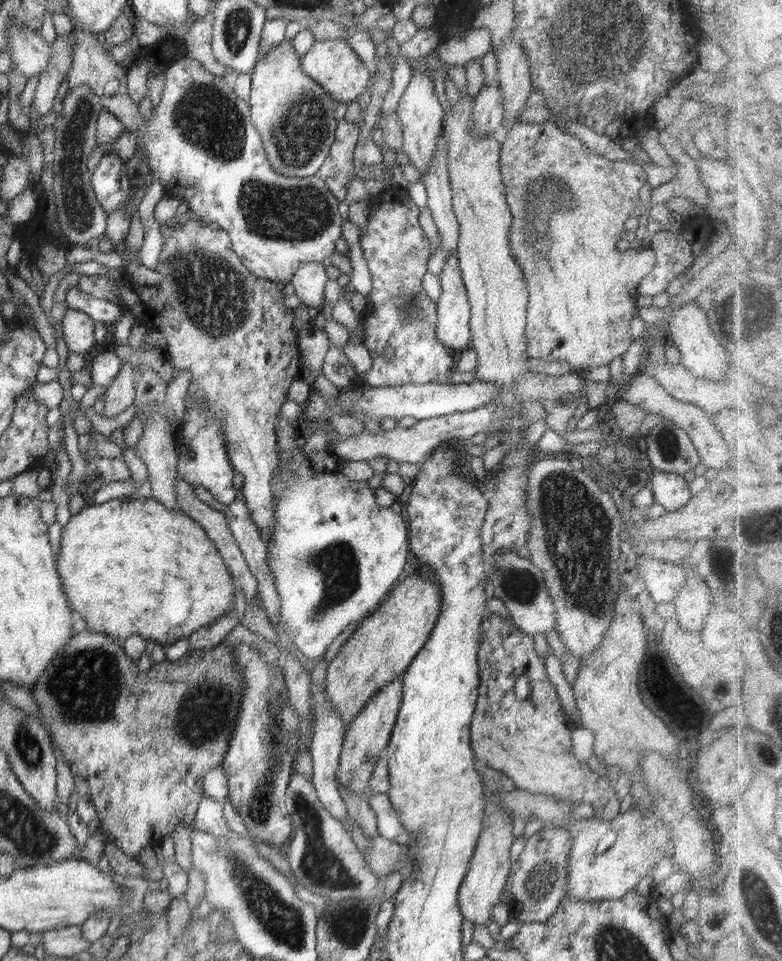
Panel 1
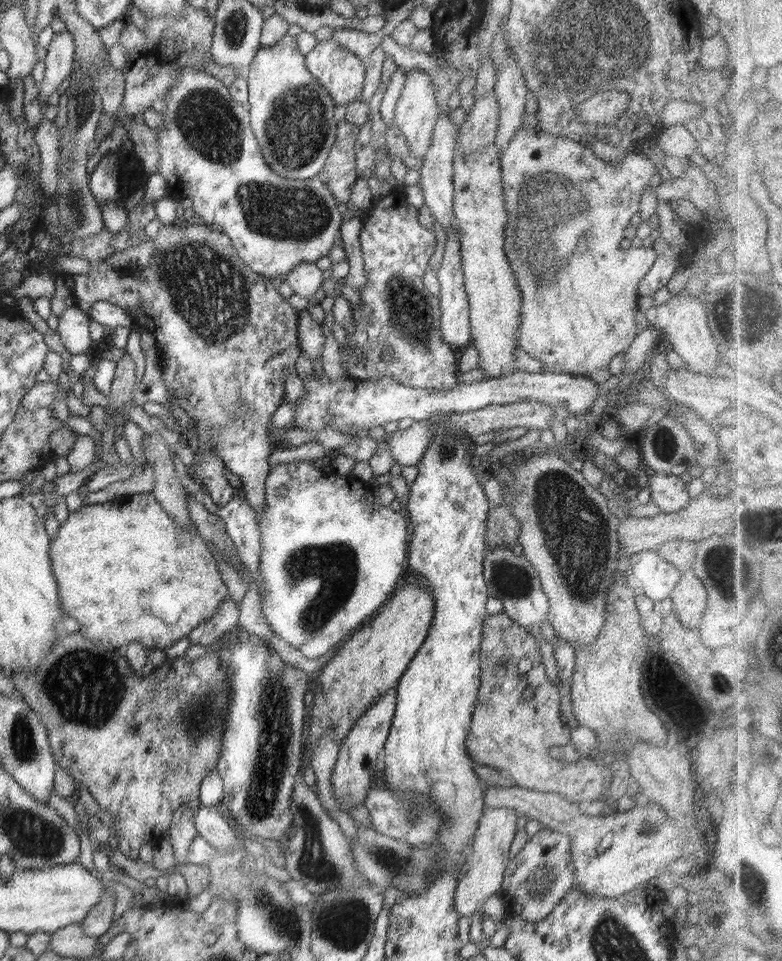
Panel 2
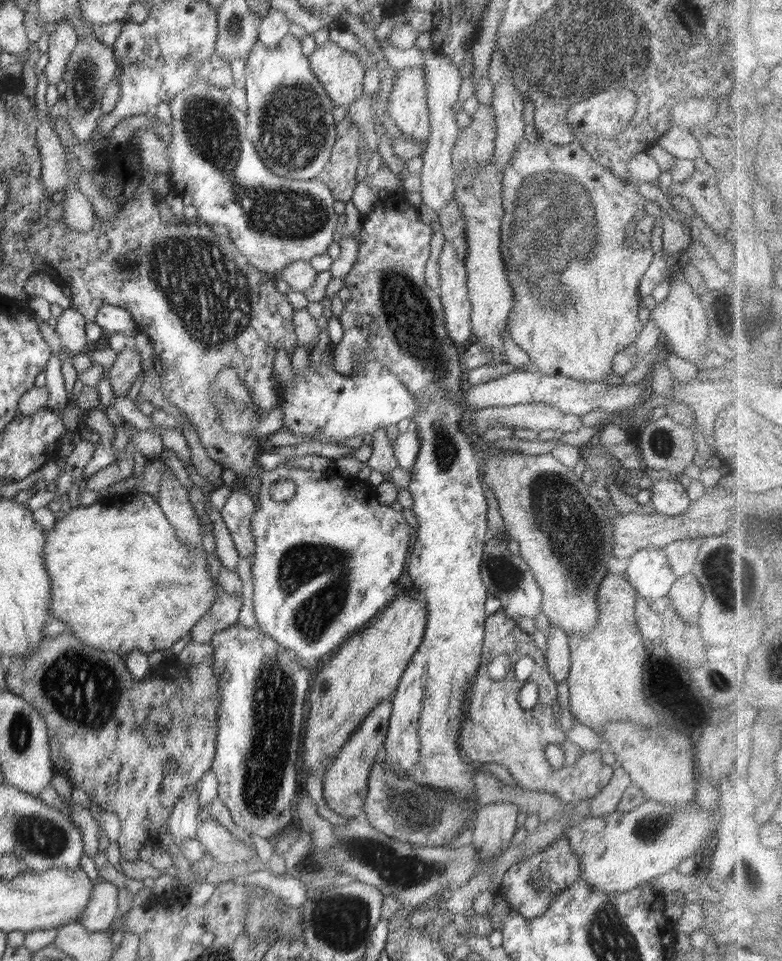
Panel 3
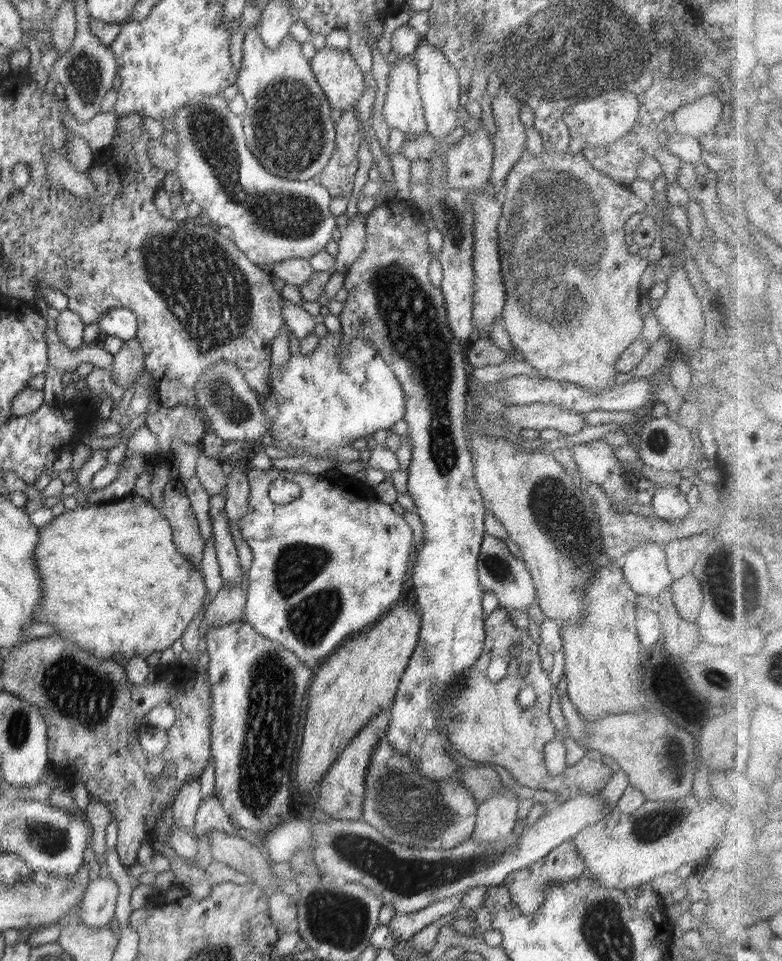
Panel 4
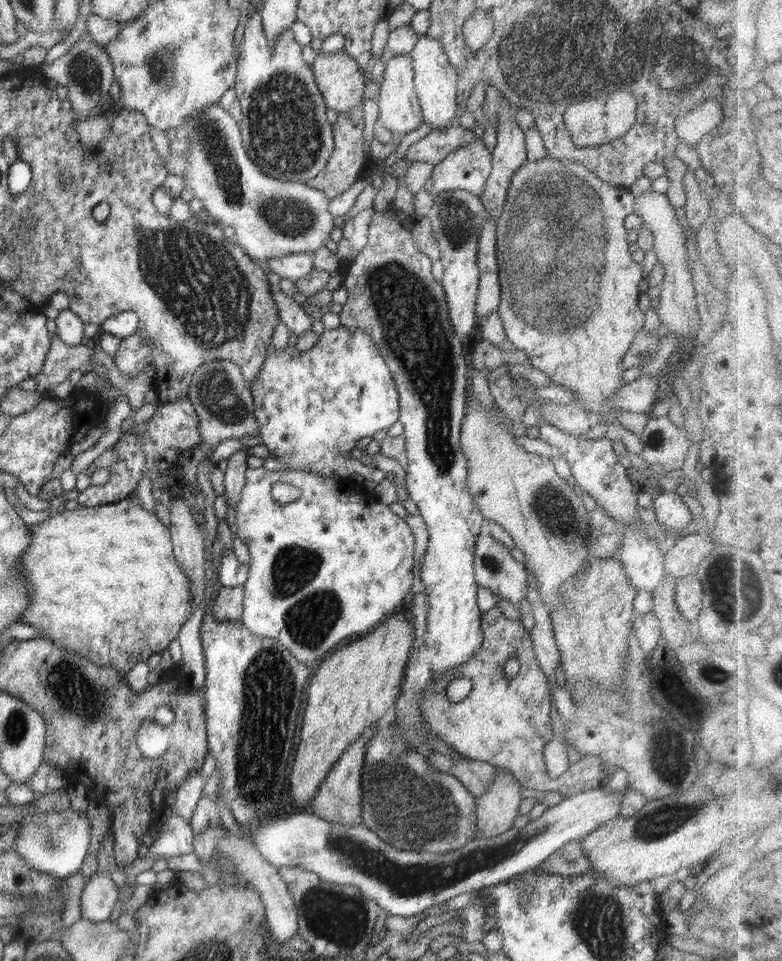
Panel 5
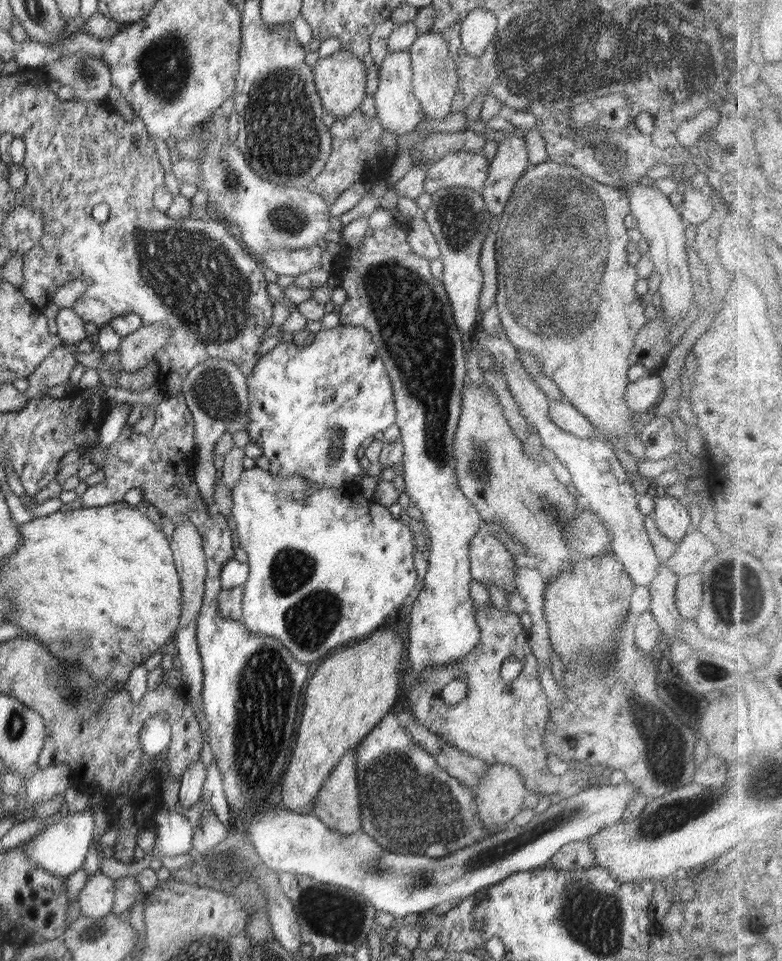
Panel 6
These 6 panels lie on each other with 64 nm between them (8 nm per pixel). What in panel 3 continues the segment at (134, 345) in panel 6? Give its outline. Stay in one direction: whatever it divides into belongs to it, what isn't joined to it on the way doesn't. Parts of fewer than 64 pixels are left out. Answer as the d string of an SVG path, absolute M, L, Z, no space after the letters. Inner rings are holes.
M133 342L117 354L115 364L109 370L109 380L116 397L126 397L134 381L142 372L140 354Z

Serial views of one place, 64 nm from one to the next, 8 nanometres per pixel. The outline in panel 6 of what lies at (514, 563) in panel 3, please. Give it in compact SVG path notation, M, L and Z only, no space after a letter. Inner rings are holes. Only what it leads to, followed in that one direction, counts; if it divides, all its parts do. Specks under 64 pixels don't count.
M478 530L470 539L470 574L486 586L498 586L508 595L516 589L516 565L510 553L494 534Z

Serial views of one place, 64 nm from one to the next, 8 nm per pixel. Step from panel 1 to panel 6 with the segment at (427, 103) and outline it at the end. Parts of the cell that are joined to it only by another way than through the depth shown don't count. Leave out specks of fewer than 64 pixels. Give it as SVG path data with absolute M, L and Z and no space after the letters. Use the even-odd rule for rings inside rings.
M408 50L404 52L387 52L379 67L378 90L374 92L375 108L377 118L380 120L385 131L394 134L409 134L416 126L426 119L424 108L413 92L413 70L411 66L411 54Z

